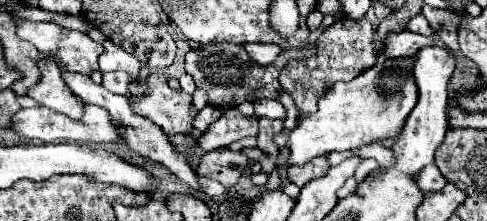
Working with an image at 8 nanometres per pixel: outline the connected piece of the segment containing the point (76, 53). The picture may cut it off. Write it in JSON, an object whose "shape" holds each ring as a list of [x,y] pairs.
{"shape":[[[18,20],[18,36],[32,42],[42,54],[58,56],[70,72],[88,76],[98,72],[98,56],[104,52],[104,46],[84,32],[74,32],[54,22]]]}

